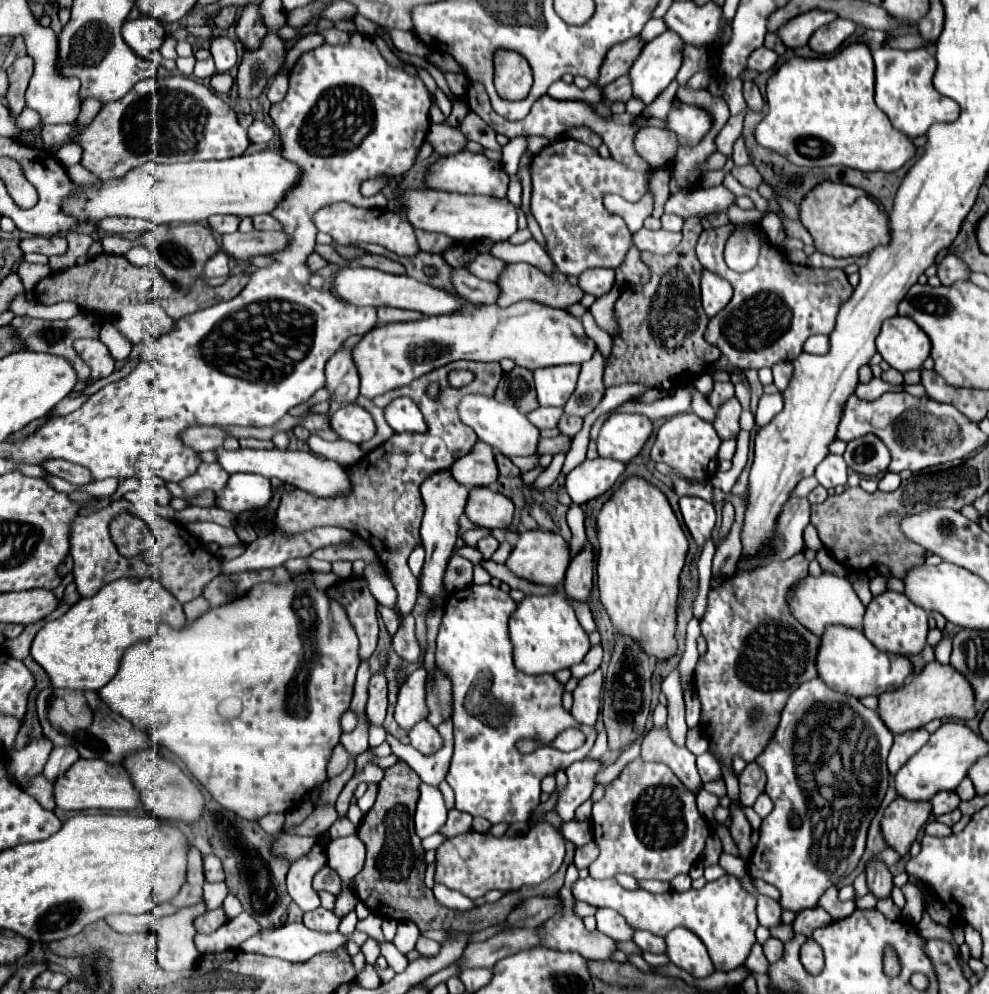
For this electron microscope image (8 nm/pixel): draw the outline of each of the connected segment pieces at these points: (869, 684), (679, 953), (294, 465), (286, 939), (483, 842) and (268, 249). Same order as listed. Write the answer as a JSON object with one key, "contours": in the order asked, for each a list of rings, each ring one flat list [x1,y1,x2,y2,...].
{"contours":[[[831,626,831,630,827,630,827,634,823,636,823,648,819,648,817,672,819,678,823,678,823,682,833,690,863,698,869,694,879,696,883,692,893,692,901,688,905,680,913,674,913,662,901,654,881,652,857,628]],[[679,926,671,930,665,936,665,944,667,944,667,952,665,952,667,958,675,966,687,970,691,976,705,978,713,972,713,964,705,944,689,928]],[[215,448,213,450,217,456,217,464,229,472,229,474,237,474,237,472,251,472,251,474,259,474,265,478,279,478,281,482,289,482,295,484,301,490,307,490,315,496,335,496,335,494,345,494,349,490,349,480,345,474,345,468,333,460,327,458,319,458,313,452,299,452,299,450,253,450,253,448,237,448,237,450,227,450,227,448]],[[293,922,293,924,285,924,279,930,267,932,267,934,257,934,249,940,245,940,241,944,241,950,245,952,255,952,255,954,265,954,265,956,279,956,283,960,291,960,291,962,305,962,309,958,313,958,315,954,321,952,329,952,336,950,340,946,348,945,349,941,354,941,361,947,369,938,366,933,355,930,352,934,343,937,339,932,335,933,320,933,309,930,303,922]],[[549,822,531,826,525,836,493,838,479,832,467,832,449,838,437,848,435,882,459,890,467,898,481,898,489,890,511,892,521,886,535,886,551,878,563,864,565,838]],[[251,230,247,234,233,232,223,234,221,240,221,248,237,260,245,260,259,254,271,254,275,250,281,250,283,246,287,246,287,238,283,232,259,232,259,230]]]}

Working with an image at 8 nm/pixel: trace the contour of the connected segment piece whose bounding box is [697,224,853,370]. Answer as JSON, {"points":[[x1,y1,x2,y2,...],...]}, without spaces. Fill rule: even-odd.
{"points":[[731,224,703,230,697,242,699,262,713,274,725,278,733,286,731,302,709,320,707,342,721,350,717,368,771,368,783,360,795,360,803,352,803,344,813,334,831,334,839,308,851,296,853,288,843,270,821,270,793,264,771,244,763,246,757,268,749,272,733,272,723,262,723,246]]}

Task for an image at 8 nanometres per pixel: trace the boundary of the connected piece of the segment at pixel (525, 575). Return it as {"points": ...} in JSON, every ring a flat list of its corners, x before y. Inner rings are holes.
{"points":[[527,530,523,534,519,534,517,544,513,546,505,566,519,578,529,580,533,584,543,584,543,586,557,586,563,582,565,578,565,570,571,562,569,550,567,550,567,542,551,532,543,532,543,530]]}

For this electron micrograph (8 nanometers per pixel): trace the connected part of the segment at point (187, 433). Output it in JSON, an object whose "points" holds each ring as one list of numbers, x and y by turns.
{"points":[[191,426,191,428,185,428,181,434,181,442,195,452,213,450,215,446,221,446,225,438,227,434,215,426]]}

